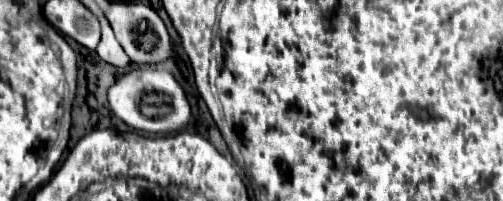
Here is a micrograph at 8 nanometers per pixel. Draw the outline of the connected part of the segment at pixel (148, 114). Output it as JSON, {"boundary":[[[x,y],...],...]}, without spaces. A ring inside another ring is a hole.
{"boundary":[[[150,66],[130,70],[116,84],[112,84],[108,90],[108,104],[114,116],[118,116],[124,124],[150,134],[180,130],[190,120],[190,104],[180,84],[174,80],[172,74]]]}

